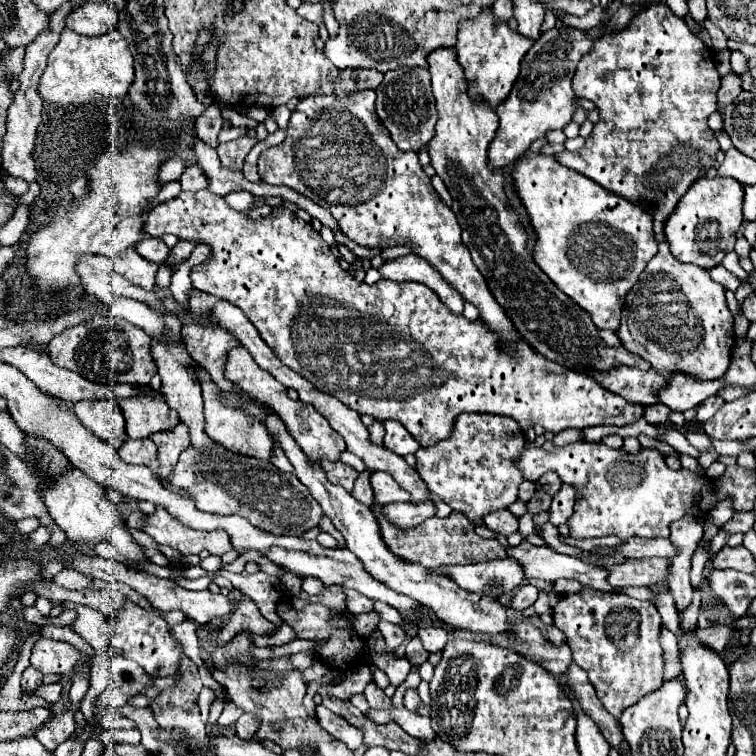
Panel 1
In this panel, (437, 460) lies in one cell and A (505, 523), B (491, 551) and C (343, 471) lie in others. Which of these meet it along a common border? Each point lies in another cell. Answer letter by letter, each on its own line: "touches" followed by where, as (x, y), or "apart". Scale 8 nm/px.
A: touches (494, 511)
B: touches (463, 514)
C: apart

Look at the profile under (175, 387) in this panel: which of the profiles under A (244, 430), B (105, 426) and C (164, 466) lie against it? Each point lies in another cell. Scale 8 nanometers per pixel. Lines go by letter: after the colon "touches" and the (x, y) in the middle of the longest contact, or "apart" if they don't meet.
A: touches (203, 413)
B: apart
C: touches (187, 432)

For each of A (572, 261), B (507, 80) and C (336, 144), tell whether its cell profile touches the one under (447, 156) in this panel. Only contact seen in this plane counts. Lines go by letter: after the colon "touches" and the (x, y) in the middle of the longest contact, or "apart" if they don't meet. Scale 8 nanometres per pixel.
A: touches (564, 292)
B: touches (465, 84)
C: touches (484, 276)

